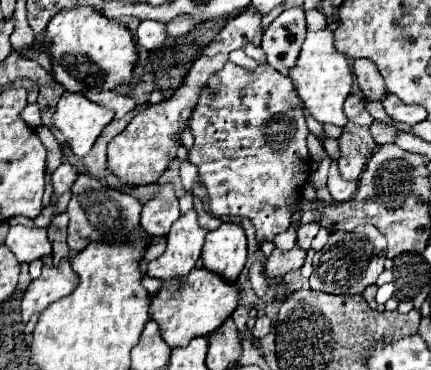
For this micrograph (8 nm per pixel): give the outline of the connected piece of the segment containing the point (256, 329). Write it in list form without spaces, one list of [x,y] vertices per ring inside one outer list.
[[[264,315],[264,317],[258,317],[258,319],[256,319],[256,325],[252,327],[250,333],[252,333],[252,339],[258,341],[258,339],[262,339],[268,331],[270,331],[270,319]]]

